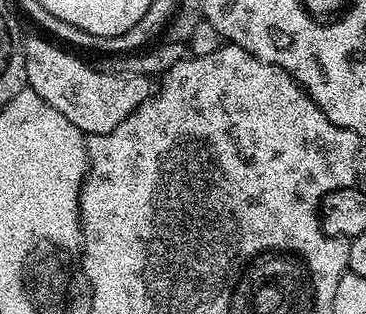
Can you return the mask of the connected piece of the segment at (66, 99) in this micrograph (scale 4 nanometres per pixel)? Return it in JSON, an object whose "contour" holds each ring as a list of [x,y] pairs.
{"contour":[[[49,39],[25,41],[24,51],[26,54],[26,83],[29,91],[40,94],[40,98],[50,100],[53,97],[54,87],[59,88],[58,96],[60,107],[64,118],[68,118],[68,122],[72,122],[72,126],[76,126],[84,134],[90,136],[103,136],[111,132],[116,126],[120,126],[120,122],[124,118],[128,118],[137,110],[140,104],[150,99],[152,95],[152,80],[148,76],[119,76],[113,72],[103,72],[97,67],[85,68],[82,64],[77,64],[72,57],[61,47],[55,46]]]}

